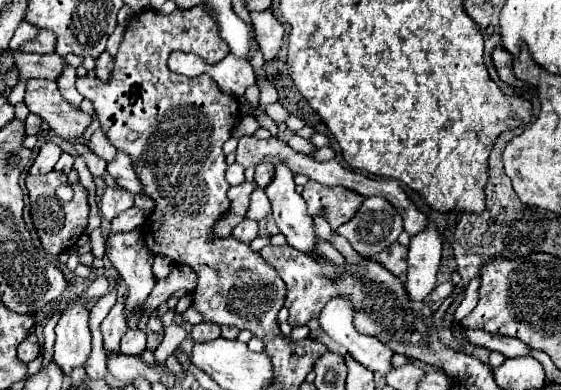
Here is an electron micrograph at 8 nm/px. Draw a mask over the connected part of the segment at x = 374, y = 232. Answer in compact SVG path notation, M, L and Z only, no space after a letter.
M370 196L356 216L336 232L348 238L360 256L374 256L396 242L402 230L402 214L382 196Z

